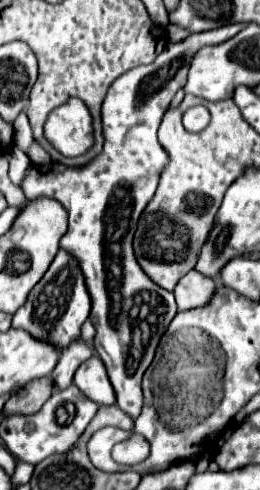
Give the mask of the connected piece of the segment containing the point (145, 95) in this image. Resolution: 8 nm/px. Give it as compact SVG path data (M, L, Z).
M229 24L217 30L191 34L177 44L169 42L153 64L137 66L121 74L109 86L103 100L103 152L81 168L59 166L57 162L47 166L31 164L21 182L21 190L29 200L39 196L53 198L61 202L69 214L69 230L61 238L61 248L73 254L81 264L93 302L89 320L97 330L95 350L107 368L117 406L133 420L143 406L143 372L151 364L161 336L177 314L173 294L151 284L153 280L139 268L131 248L137 220L153 198L159 172L169 160L157 140L157 128L171 98L185 86L187 68L195 52L207 44L221 44L233 38L241 28L243 24Z

